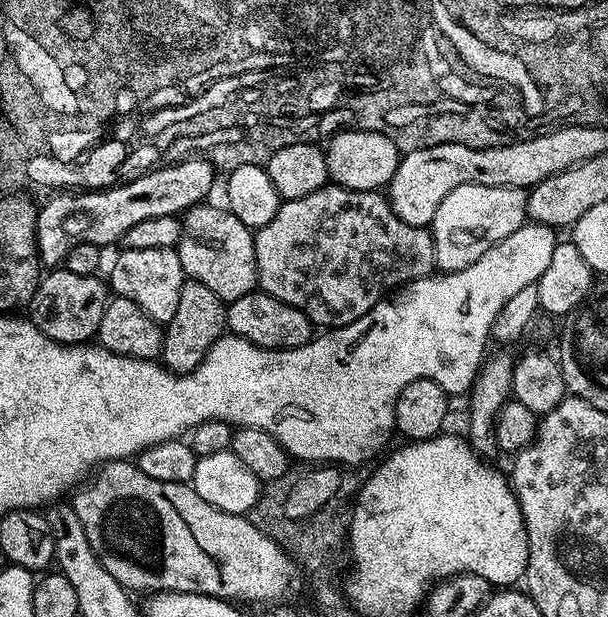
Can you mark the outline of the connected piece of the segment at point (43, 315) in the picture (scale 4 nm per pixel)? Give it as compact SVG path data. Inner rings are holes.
M54 267L38 282L28 302L28 319L61 345L80 345L97 338L100 318L108 300L108 285L101 276L76 275L65 267Z

